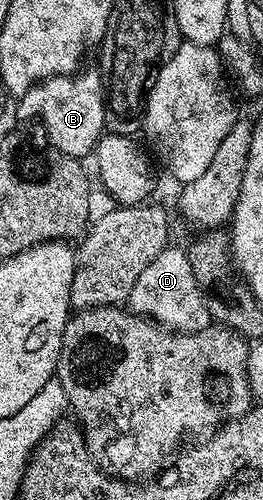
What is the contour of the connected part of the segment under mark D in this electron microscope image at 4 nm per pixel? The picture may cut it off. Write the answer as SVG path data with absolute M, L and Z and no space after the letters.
M182 247L163 248L161 254L157 254L157 258L153 258L153 262L149 262L149 266L145 266L145 270L137 277L125 304L136 316L145 316L173 332L200 332L213 324L207 300L203 297L203 291L193 274L193 266L189 266L189 258Z

